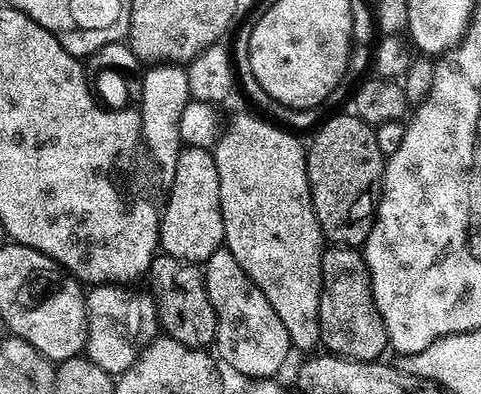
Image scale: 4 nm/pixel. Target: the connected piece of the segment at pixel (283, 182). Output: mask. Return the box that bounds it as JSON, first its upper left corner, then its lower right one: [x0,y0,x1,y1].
[212,116,327,354]

